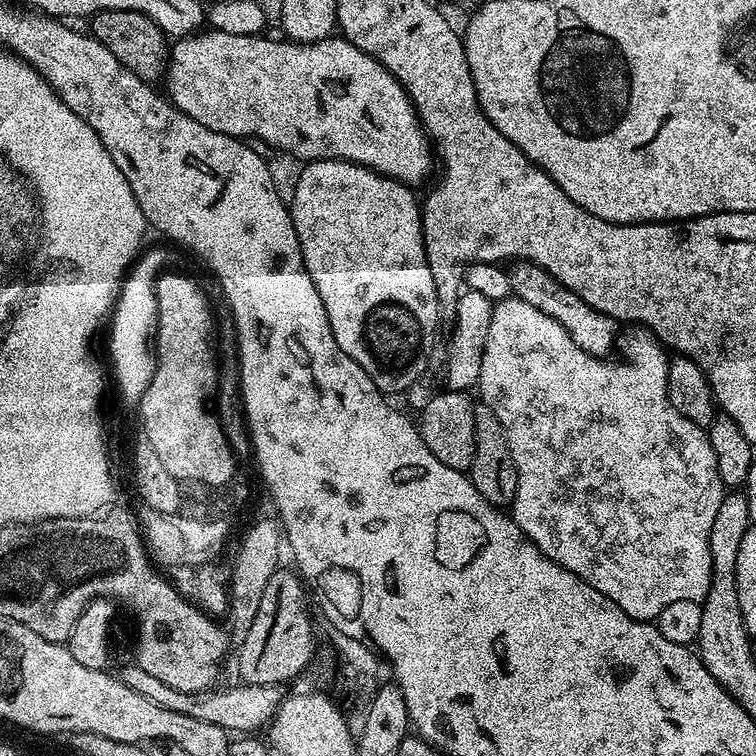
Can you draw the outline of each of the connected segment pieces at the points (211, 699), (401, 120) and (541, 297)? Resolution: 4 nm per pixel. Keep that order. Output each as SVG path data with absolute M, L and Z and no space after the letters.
M128 662L128 665L121 672L118 672L118 678L136 693L150 698L151 701L166 707L168 710L189 714L190 717L198 718L199 721L211 722L222 726L227 732L236 734L252 734L261 731L261 727L262 729L267 727L284 699L283 689L279 685L245 684L243 682L230 688L217 687L196 692L178 691L159 681L154 675L147 674L134 662Z
M201 30L193 35L177 39L171 45L166 59L166 81L168 80L167 99L180 111L186 113L194 122L202 122L210 130L218 134L226 134L237 138L251 138L253 141L261 140L280 152L293 152L300 162L311 162L313 160L349 160L352 164L361 164L364 168L370 168L373 172L380 172L391 180L398 180L401 184L417 186L428 175L434 172L434 148L430 143L427 132L416 114L416 107L412 105L408 92L382 66L373 56L363 52L358 46L354 46L343 38L329 38L319 40L313 44L297 44L287 38L280 40L267 40L267 35L243 36L242 34L222 34L215 30Z
M517 260L507 269L507 273L512 296L522 302L530 302L530 306L535 306L544 314L550 314L550 318L554 318L554 322L558 322L558 326L562 326L562 330L566 330L570 338L574 338L574 346L586 350L586 354L601 358L607 357L611 353L608 351L617 347L618 321L613 316L594 310L594 306L590 306L578 294L574 294L574 290L562 286L562 282L554 279L547 270L532 264L529 260Z

